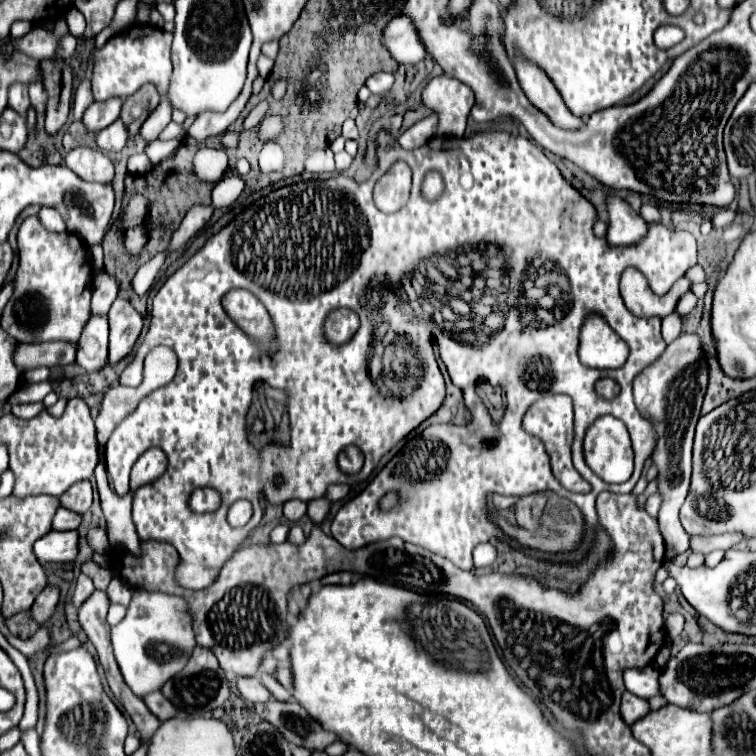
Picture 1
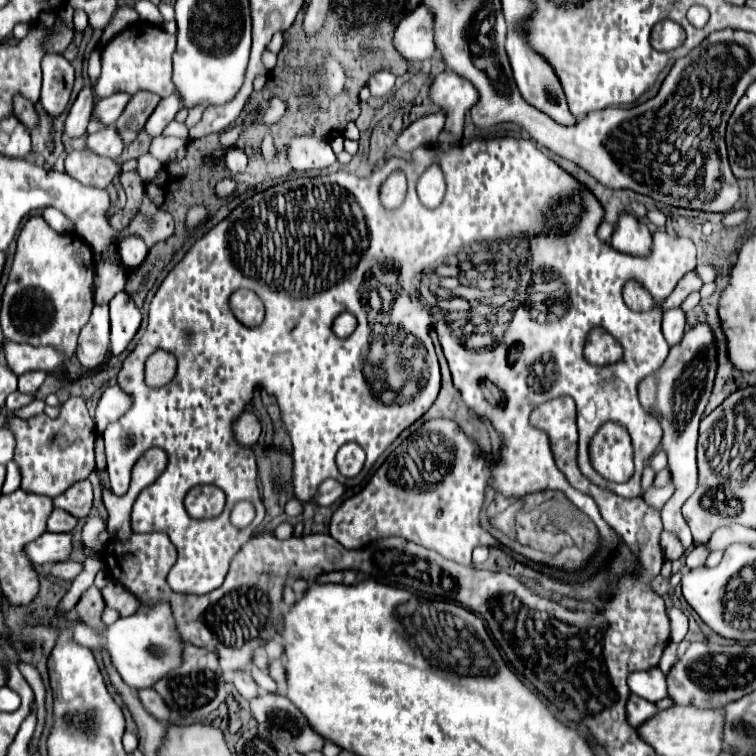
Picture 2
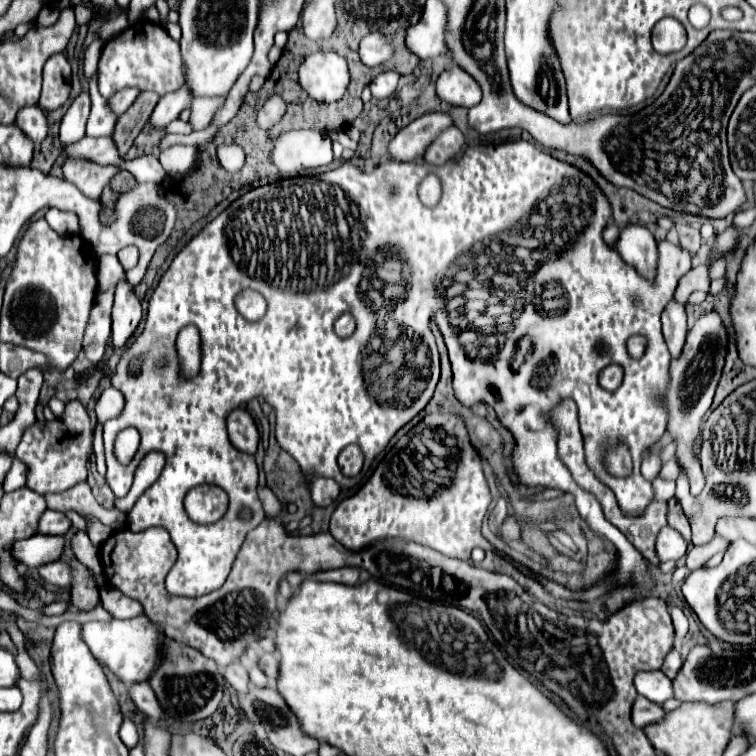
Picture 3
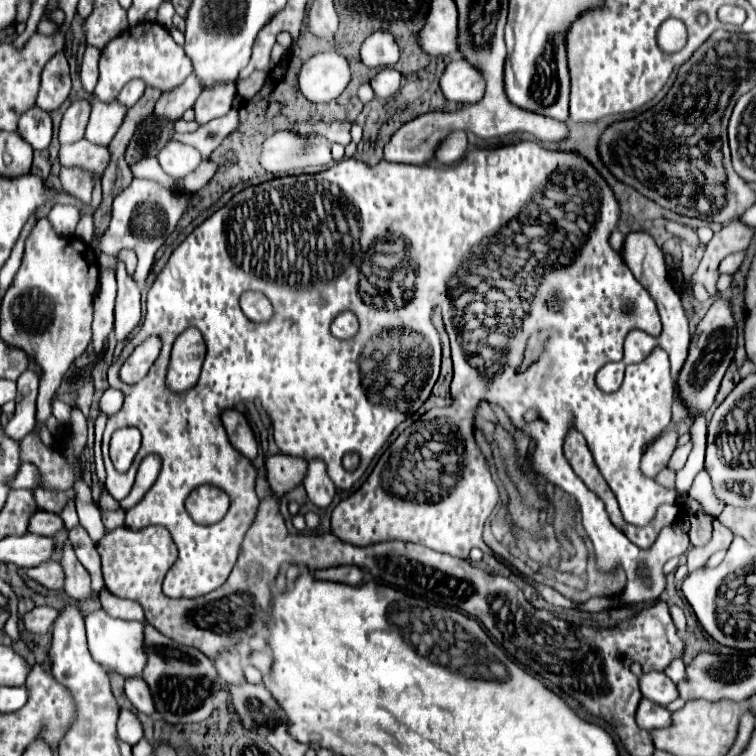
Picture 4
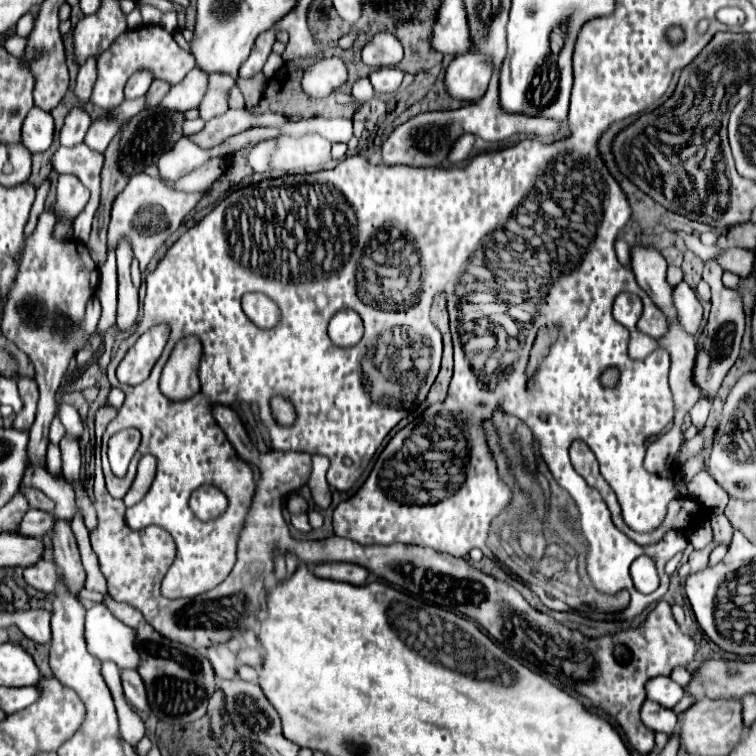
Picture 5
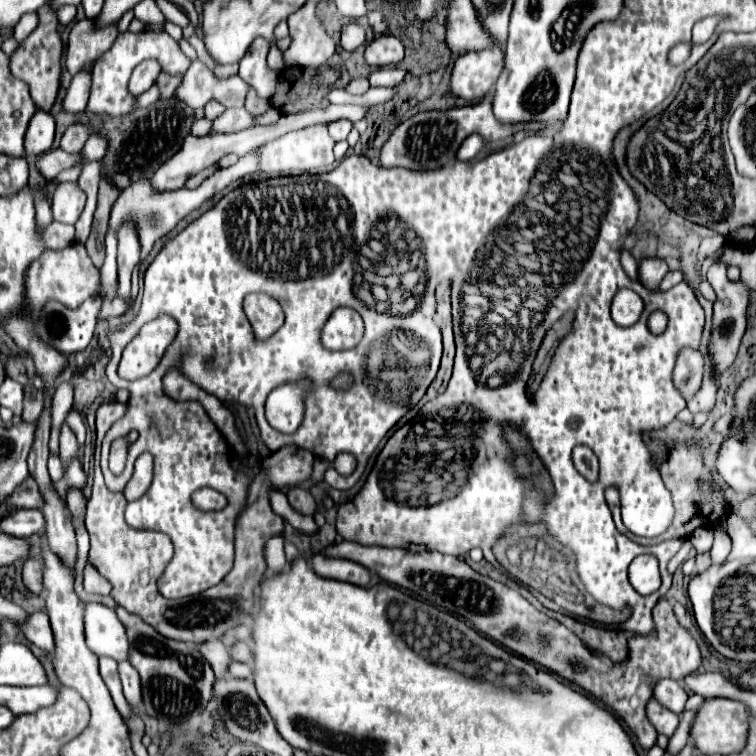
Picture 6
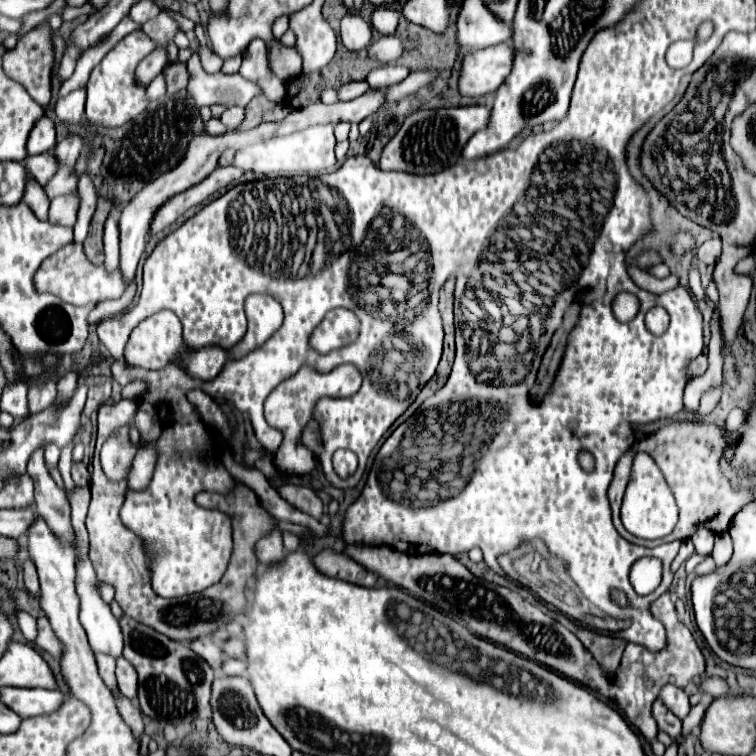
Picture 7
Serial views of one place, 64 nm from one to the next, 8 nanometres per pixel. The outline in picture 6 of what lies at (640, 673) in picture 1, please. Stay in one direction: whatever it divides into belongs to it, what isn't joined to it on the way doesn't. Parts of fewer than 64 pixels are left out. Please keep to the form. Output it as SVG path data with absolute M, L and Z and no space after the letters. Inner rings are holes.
M660 680L660 682L656 682L656 688L652 690L652 698L656 698L668 710L680 714L684 710L688 694L686 694L686 690L682 688L680 682L676 682L676 680Z

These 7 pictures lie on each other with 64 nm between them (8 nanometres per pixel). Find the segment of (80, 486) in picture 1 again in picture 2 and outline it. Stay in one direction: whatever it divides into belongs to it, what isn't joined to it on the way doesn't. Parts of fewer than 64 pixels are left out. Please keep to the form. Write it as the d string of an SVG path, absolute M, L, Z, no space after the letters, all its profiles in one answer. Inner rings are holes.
M90 480L76 482L64 494L54 498L54 506L70 512L76 518L88 516L88 512L92 508L92 486L90 486Z

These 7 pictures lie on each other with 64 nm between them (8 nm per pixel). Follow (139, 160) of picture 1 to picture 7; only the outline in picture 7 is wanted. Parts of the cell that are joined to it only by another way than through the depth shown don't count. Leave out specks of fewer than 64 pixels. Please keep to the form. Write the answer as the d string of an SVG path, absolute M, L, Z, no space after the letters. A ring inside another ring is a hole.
M78 192L76 194L68 194L68 196L58 196L50 204L48 222L62 224L62 226L74 226L78 208L80 208L80 196L78 196Z

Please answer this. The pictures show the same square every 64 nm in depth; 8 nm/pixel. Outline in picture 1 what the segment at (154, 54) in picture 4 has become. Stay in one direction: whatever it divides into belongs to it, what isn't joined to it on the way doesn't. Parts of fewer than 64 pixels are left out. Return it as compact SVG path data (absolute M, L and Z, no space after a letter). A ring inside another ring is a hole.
M134 24L112 36L102 48L94 50L94 74L92 74L94 98L96 100L108 100L114 96L128 98L146 82L154 82L158 86L158 92L164 96L172 74L170 46L172 46L172 32L154 28L150 24Z

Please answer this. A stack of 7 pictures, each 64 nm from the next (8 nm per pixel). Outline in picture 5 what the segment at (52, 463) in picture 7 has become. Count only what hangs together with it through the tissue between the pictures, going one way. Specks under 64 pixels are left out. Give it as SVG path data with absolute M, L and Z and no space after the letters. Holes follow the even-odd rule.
M58 415L53 418L49 428L49 440L53 444L59 444L60 440L66 434L66 430L62 425Z

